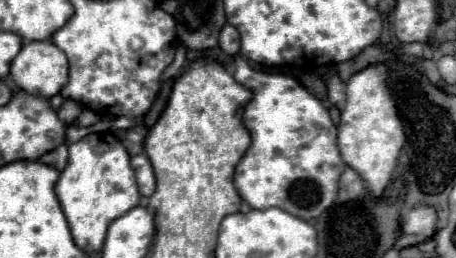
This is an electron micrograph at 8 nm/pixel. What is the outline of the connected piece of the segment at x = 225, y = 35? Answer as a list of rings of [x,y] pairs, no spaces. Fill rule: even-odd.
[[[225,25],[219,33],[219,47],[229,53],[229,55],[235,55],[239,51],[239,33],[237,29],[233,29],[233,25]]]

